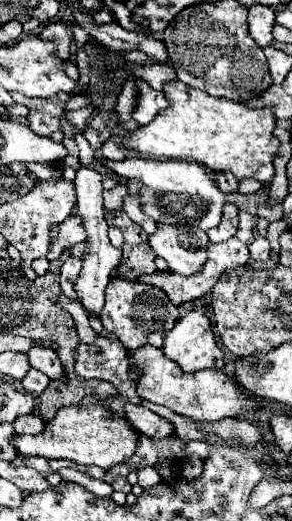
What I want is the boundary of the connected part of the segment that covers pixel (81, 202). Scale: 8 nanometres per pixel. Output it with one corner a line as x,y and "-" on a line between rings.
81,167
77,171
75,177
75,189
77,189
77,209
79,209
79,217
83,221
85,233
87,233
87,249
83,255
83,267
79,273
79,279
75,281
75,293
77,299
81,301
83,309
87,311
89,317
99,317
101,309
103,309
103,301
105,301
105,287
109,283
109,275
111,271
121,263
121,251
117,247
111,245
109,237
107,237
107,221
105,221
105,211
103,211
103,203
101,203
101,175
89,167

